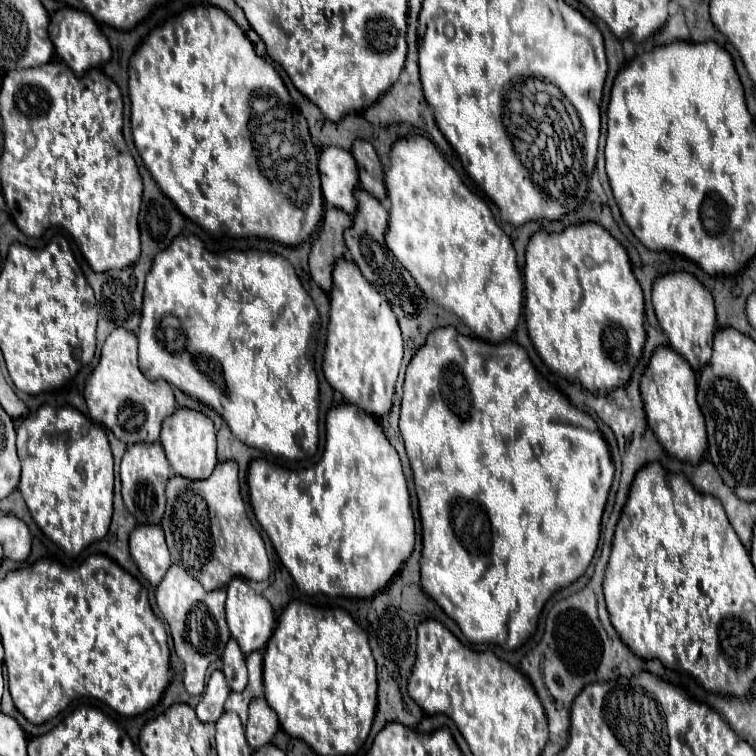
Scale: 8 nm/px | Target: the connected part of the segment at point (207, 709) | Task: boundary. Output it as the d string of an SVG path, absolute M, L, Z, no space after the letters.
M215 670L203 690L201 702L195 708L199 720L217 722L217 718L223 714L223 704L225 704L229 692L231 692L231 688L225 682L225 674L221 670Z

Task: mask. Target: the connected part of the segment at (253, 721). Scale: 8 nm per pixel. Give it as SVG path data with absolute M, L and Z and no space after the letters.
M253 698L249 704L249 720L245 726L247 742L253 750L269 744L279 730L277 714L267 706L265 698Z

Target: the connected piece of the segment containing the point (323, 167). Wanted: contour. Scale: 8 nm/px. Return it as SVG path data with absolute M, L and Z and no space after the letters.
M337 146L323 148L319 156L319 176L321 190L327 204L353 214L357 202L353 198L353 190L359 184L357 166L347 150L339 150Z

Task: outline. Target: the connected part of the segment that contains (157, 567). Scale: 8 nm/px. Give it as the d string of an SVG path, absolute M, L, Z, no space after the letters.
M137 524L129 534L129 550L141 574L151 582L151 586L157 586L171 566L171 554L161 526Z

